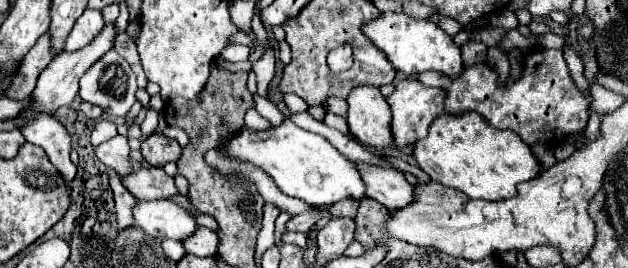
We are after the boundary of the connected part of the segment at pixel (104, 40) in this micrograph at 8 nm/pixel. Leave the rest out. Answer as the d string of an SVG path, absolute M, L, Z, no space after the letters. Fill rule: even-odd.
M107 23L107 25L103 27L103 31L101 31L87 47L77 49L77 51L73 51L73 53L67 53L67 51L59 53L59 55L45 67L43 75L41 75L39 81L37 81L37 87L35 87L35 91L33 91L33 95L31 95L31 97L35 99L35 103L31 105L29 111L25 111L25 113L21 113L21 115L37 115L37 113L49 113L49 115L53 115L61 105L69 105L69 103L75 99L77 91L79 91L79 79L81 79L81 75L83 75L93 63L97 63L105 53L109 53L109 51L113 49L115 35L117 35L115 23Z

